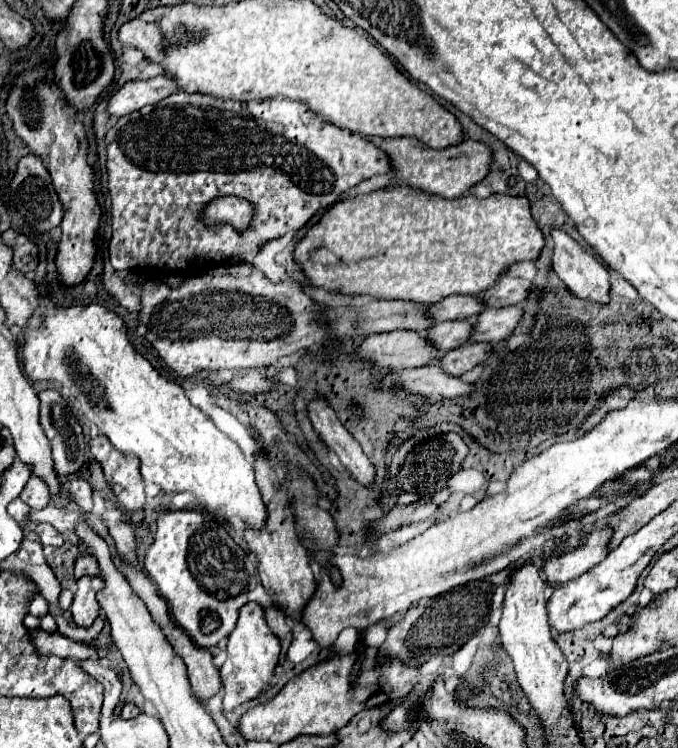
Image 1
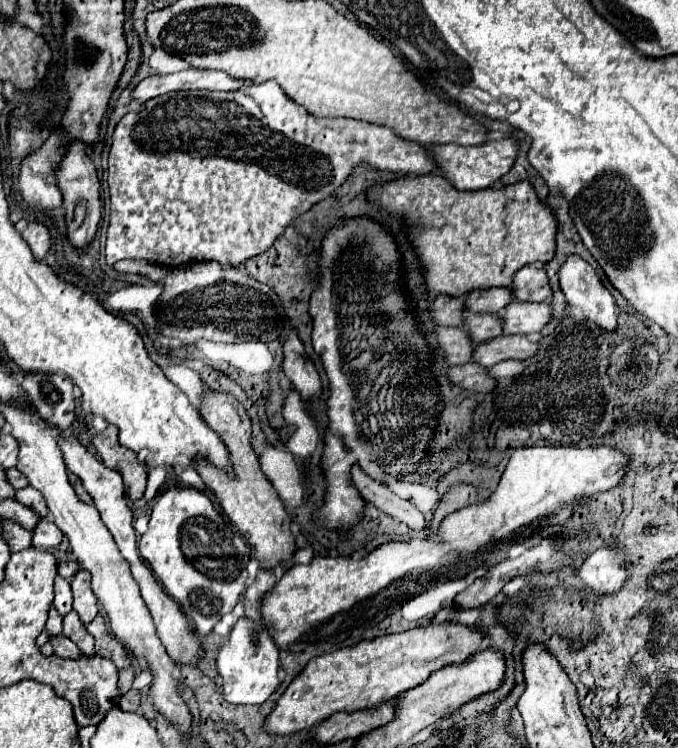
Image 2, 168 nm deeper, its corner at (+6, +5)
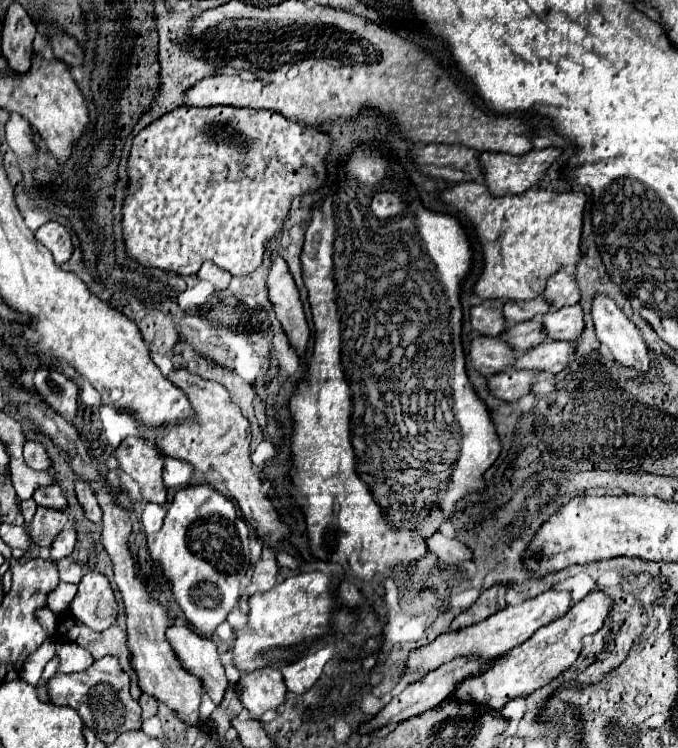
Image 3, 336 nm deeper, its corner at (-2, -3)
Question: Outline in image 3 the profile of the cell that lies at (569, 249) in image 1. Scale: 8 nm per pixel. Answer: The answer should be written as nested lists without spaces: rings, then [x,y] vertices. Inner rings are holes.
[[[596,292],[590,314],[594,320],[596,338],[612,352],[612,358],[622,366],[632,366],[646,372],[650,364],[648,346],[638,328],[626,318],[616,302],[610,296]]]

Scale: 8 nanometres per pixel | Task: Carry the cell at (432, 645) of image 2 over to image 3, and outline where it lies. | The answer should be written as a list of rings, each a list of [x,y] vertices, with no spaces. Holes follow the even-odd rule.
[[[548,590],[548,592],[538,594],[536,598],[530,598],[518,606],[506,606],[504,610],[492,614],[490,618],[486,618],[478,624],[466,626],[462,630],[456,630],[456,632],[440,634],[430,644],[410,650],[402,676],[414,676],[416,674],[416,678],[412,682],[418,682],[430,670],[436,670],[444,662],[450,662],[458,656],[470,658],[470,656],[478,654],[478,658],[484,658],[484,660],[498,658],[498,654],[504,654],[504,652],[512,650],[514,646],[522,644],[524,640],[528,640],[540,626],[550,624],[556,616],[564,616],[570,610],[570,606],[572,606],[572,600],[570,600],[570,592],[566,592],[566,590]]]

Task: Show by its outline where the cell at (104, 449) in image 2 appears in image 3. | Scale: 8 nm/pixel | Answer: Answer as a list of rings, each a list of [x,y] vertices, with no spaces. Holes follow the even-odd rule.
[[[128,436],[120,442],[114,452],[120,470],[132,476],[140,484],[142,498],[148,502],[164,504],[166,502],[166,488],[162,484],[162,460],[152,444],[144,438]]]

